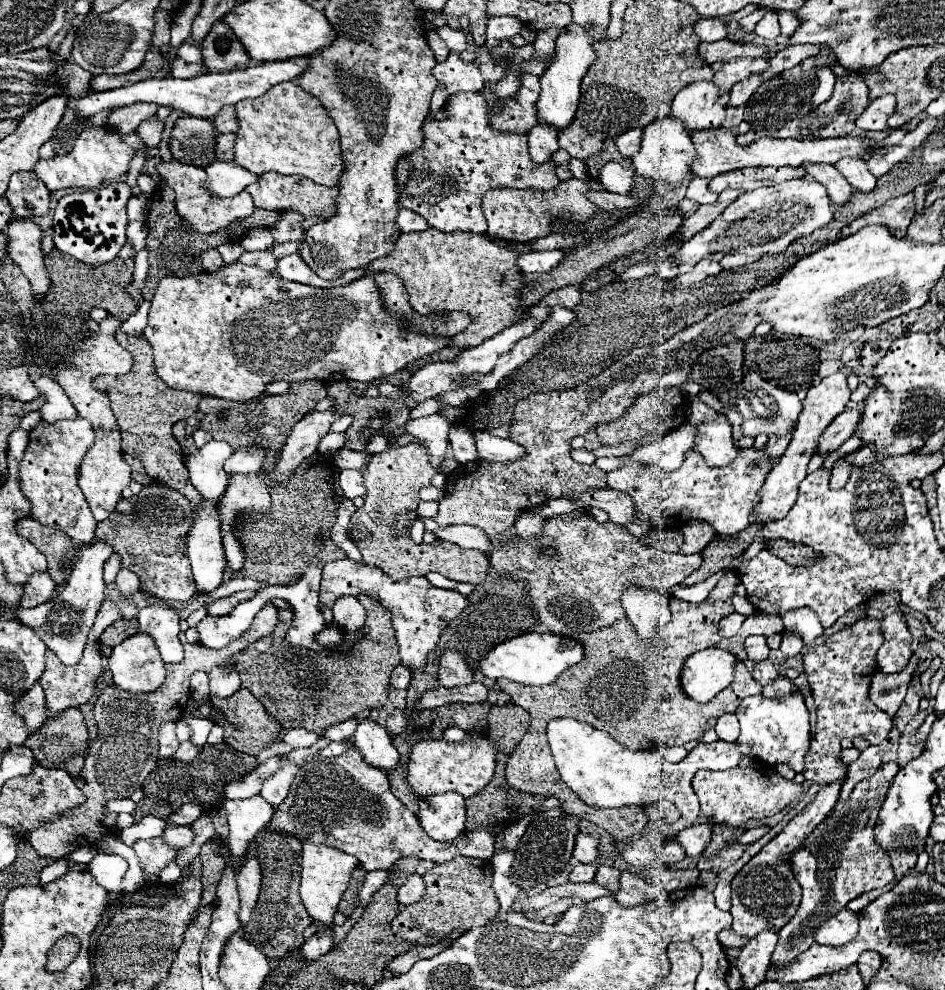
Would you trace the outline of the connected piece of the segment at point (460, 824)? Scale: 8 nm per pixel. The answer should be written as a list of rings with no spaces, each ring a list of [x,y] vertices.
[[[453,792],[423,798],[419,802],[419,820],[433,840],[455,840],[465,830],[465,800]]]

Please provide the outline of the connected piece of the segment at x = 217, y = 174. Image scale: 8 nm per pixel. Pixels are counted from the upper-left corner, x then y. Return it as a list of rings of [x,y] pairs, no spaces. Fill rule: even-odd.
[[[213,162],[205,170],[209,174],[207,188],[215,196],[237,196],[249,184],[259,180],[257,174],[253,174],[253,172],[249,172],[243,166],[233,164],[233,162]]]

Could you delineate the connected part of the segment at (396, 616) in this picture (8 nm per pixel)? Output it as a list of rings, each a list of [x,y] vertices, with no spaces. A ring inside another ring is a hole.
[[[351,558],[327,562],[323,568],[321,580],[321,610],[323,606],[333,606],[333,602],[345,594],[359,596],[366,594],[379,600],[385,610],[391,612],[391,622],[397,636],[397,646],[403,664],[407,664],[413,672],[419,672],[423,664],[427,664],[427,654],[437,646],[443,628],[463,612],[467,606],[467,598],[459,592],[447,592],[433,586],[425,576],[413,576],[399,582],[393,582],[383,570],[371,568],[367,564],[357,564]]]

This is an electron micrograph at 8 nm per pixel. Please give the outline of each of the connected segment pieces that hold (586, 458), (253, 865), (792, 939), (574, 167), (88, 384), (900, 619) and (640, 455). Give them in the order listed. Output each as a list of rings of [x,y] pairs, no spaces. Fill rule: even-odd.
[[[579,448],[579,450],[571,450],[571,458],[579,464],[593,464],[597,456],[587,448]]]
[[[249,858],[245,866],[237,874],[237,888],[241,896],[241,912],[239,912],[239,922],[245,926],[251,920],[253,908],[257,904],[259,888],[261,888],[261,868],[255,858]]]
[[[889,760],[883,762],[871,778],[857,782],[849,800],[837,802],[831,814],[805,838],[801,848],[787,858],[803,890],[803,902],[797,916],[793,916],[789,924],[779,930],[779,942],[771,958],[773,964],[787,964],[787,960],[795,960],[799,952],[805,952],[815,942],[815,928],[827,920],[827,916],[833,916],[839,908],[845,908],[853,898],[887,886],[895,878],[887,852],[883,852],[883,848],[875,842],[873,828],[897,772],[899,764]]]
[[[571,158],[571,160],[569,160],[569,168],[571,168],[571,172],[573,172],[573,176],[575,176],[575,178],[579,178],[579,180],[583,180],[583,182],[587,182],[587,180],[589,180],[589,176],[587,176],[587,168],[585,168],[583,160]]]
[[[107,314],[107,318],[103,318],[99,322],[99,330],[93,336],[87,336],[85,340],[81,340],[77,344],[69,362],[57,364],[51,368],[53,378],[69,394],[79,416],[87,418],[95,430],[95,442],[87,450],[87,454],[81,462],[81,468],[79,468],[79,486],[81,486],[81,490],[89,502],[89,508],[93,512],[93,518],[97,522],[103,522],[105,518],[109,518],[109,514],[115,510],[117,502],[121,500],[121,490],[125,486],[129,486],[129,482],[131,482],[131,468],[121,456],[121,436],[119,436],[119,428],[115,424],[113,410],[109,406],[109,398],[105,396],[105,392],[99,392],[93,386],[93,380],[101,374],[125,374],[131,370],[131,364],[133,364],[131,354],[125,348],[121,348],[119,342],[115,340],[115,332],[119,326],[121,326],[121,320]]]
[[[876,594],[870,601],[876,601],[875,608],[883,612],[881,620],[881,632],[885,636],[885,642],[877,650],[877,666],[885,674],[901,672],[909,658],[913,656],[911,650],[911,632],[907,628],[905,616],[899,608],[899,603],[890,595]]]
[[[685,424],[685,426],[669,432],[663,440],[651,442],[651,444],[639,448],[633,456],[597,458],[595,466],[609,472],[611,468],[619,468],[619,464],[625,464],[625,462],[641,462],[641,464],[661,466],[665,470],[675,470],[683,462],[685,452],[693,446],[695,446],[695,428]]]

